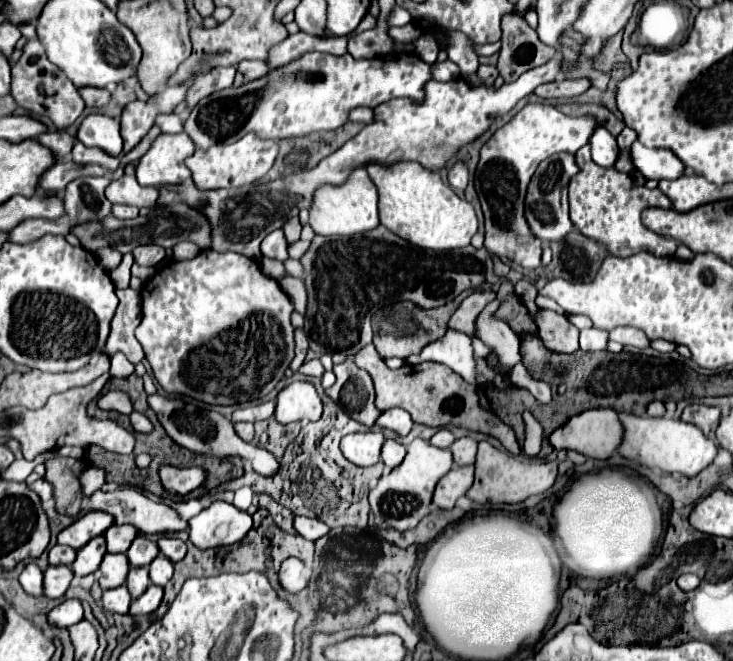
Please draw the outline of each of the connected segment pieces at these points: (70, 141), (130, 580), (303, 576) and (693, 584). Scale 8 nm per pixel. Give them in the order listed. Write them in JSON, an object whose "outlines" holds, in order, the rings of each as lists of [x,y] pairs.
{"outlines":[[[[66,131],[44,133],[44,135],[38,137],[38,141],[40,141],[42,145],[46,145],[48,149],[52,149],[52,151],[58,155],[58,159],[62,159],[64,155],[68,155],[68,153],[72,151],[72,147],[74,147],[74,137],[68,135]]],[[[132,567],[128,577],[126,577],[126,587],[132,595],[132,601],[138,599],[150,585],[150,577],[148,577],[148,567]]],[[[290,557],[280,565],[278,581],[280,581],[282,589],[286,589],[288,593],[298,593],[308,583],[308,571],[300,559]]],[[[688,573],[688,575],[680,575],[676,583],[678,583],[678,587],[680,587],[682,591],[688,593],[688,591],[692,591],[692,589],[696,589],[696,587],[700,585],[700,579],[698,579],[696,575],[690,575],[690,573]]]]}

